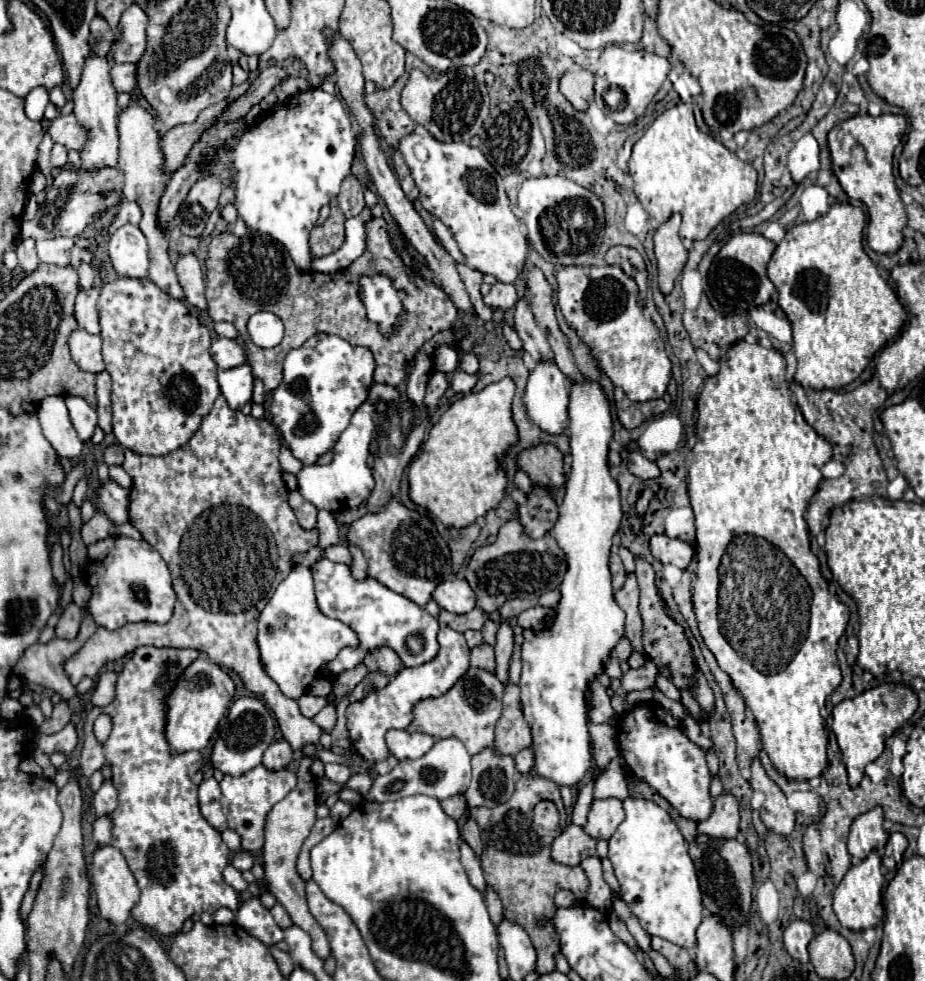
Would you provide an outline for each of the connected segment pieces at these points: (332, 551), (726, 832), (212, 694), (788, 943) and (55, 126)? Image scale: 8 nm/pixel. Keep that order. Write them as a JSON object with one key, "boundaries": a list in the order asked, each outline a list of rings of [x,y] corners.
{"boundaries":[[[[341,544],[327,548],[327,550],[325,550],[325,558],[327,558],[327,560],[331,560],[331,562],[347,564],[347,566],[353,562],[353,556],[351,556],[349,548],[347,548],[347,546],[341,546]]],[[[723,792],[715,798],[713,814],[697,824],[697,830],[717,838],[735,838],[739,832],[739,802],[733,794]]],[[[199,656],[183,672],[181,680],[177,682],[177,688],[173,690],[173,696],[169,696],[169,724],[165,728],[165,734],[173,752],[203,750],[209,744],[221,716],[227,712],[233,694],[235,684],[231,676],[207,656]]],[[[793,920],[785,932],[783,932],[783,942],[785,942],[785,948],[787,952],[795,958],[795,960],[801,960],[801,962],[807,962],[809,956],[807,956],[807,944],[811,942],[811,938],[815,936],[813,932],[813,926],[805,920]]],[[[69,114],[69,116],[59,116],[57,120],[53,120],[51,128],[49,128],[49,134],[51,134],[53,142],[63,144],[67,150],[81,152],[87,144],[89,130],[77,124],[75,114]]]]}

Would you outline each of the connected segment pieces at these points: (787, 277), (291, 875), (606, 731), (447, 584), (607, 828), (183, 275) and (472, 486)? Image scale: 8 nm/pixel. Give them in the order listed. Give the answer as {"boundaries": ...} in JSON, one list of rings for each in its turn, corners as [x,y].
{"boundaries":[[[[833,204],[821,218],[791,226],[785,238],[777,244],[767,266],[769,280],[779,292],[779,306],[793,328],[793,352],[797,358],[795,380],[803,388],[837,390],[851,384],[867,368],[873,354],[895,338],[908,321],[895,292],[879,276],[877,266],[863,250],[863,226],[865,214],[861,208],[851,204]]],[[[303,756],[299,762],[299,770],[297,770],[297,786],[295,790],[291,790],[279,804],[275,804],[271,808],[271,812],[265,818],[265,846],[263,846],[263,868],[265,868],[265,876],[263,876],[263,886],[265,890],[269,890],[279,904],[285,906],[285,910],[289,912],[293,924],[297,924],[299,928],[303,928],[311,940],[313,940],[313,950],[321,960],[327,960],[331,956],[329,950],[329,942],[327,936],[323,932],[323,928],[317,924],[317,920],[311,916],[309,908],[307,908],[307,900],[305,900],[305,882],[301,880],[295,862],[301,850],[303,840],[309,836],[313,824],[315,824],[315,810],[317,810],[317,786],[315,780],[309,772],[309,766],[313,764],[311,756]]],[[[591,724],[589,732],[593,740],[593,758],[597,762],[597,768],[605,768],[619,754],[615,730],[611,724]]],[[[445,580],[433,590],[433,600],[447,612],[465,614],[475,608],[473,590],[465,580]]],[[[619,798],[593,800],[583,830],[593,838],[611,838],[611,834],[617,830],[623,818],[625,818],[625,810]]],[[[193,254],[181,256],[175,266],[175,272],[177,272],[179,284],[185,292],[185,300],[199,310],[207,310],[205,280],[203,280],[203,270],[201,270],[198,258],[195,258]]],[[[505,378],[501,382],[489,384],[485,390],[477,394],[463,396],[455,404],[451,404],[439,418],[439,422],[431,428],[427,440],[421,444],[419,454],[413,458],[409,466],[409,498],[441,520],[445,526],[451,528],[465,528],[473,524],[477,518],[485,516],[491,508],[495,508],[507,486],[505,472],[499,470],[499,456],[517,442],[517,428],[511,418],[511,400],[513,400],[515,384],[513,380]]]]}

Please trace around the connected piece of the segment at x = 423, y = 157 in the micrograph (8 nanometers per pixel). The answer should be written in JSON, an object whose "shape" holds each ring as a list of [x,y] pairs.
{"shape":[[[423,130],[403,138],[399,150],[419,188],[419,202],[429,214],[441,218],[443,224],[453,230],[453,238],[465,256],[465,264],[483,274],[495,276],[499,282],[513,282],[523,268],[527,240],[511,212],[501,176],[481,150],[457,142],[439,142]]]}

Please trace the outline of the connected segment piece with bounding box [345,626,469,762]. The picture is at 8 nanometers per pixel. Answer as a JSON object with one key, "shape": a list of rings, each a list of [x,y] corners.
{"shape":[[[443,626],[441,630],[441,648],[437,652],[437,656],[421,666],[413,666],[413,668],[401,668],[393,680],[385,686],[385,688],[375,688],[371,690],[365,698],[353,702],[347,706],[347,730],[353,742],[355,752],[369,760],[369,762],[381,762],[389,756],[387,744],[385,744],[385,734],[391,728],[407,728],[413,720],[411,708],[417,700],[421,698],[435,698],[445,694],[469,668],[469,646],[463,638],[461,632],[451,630],[449,626]]]}

